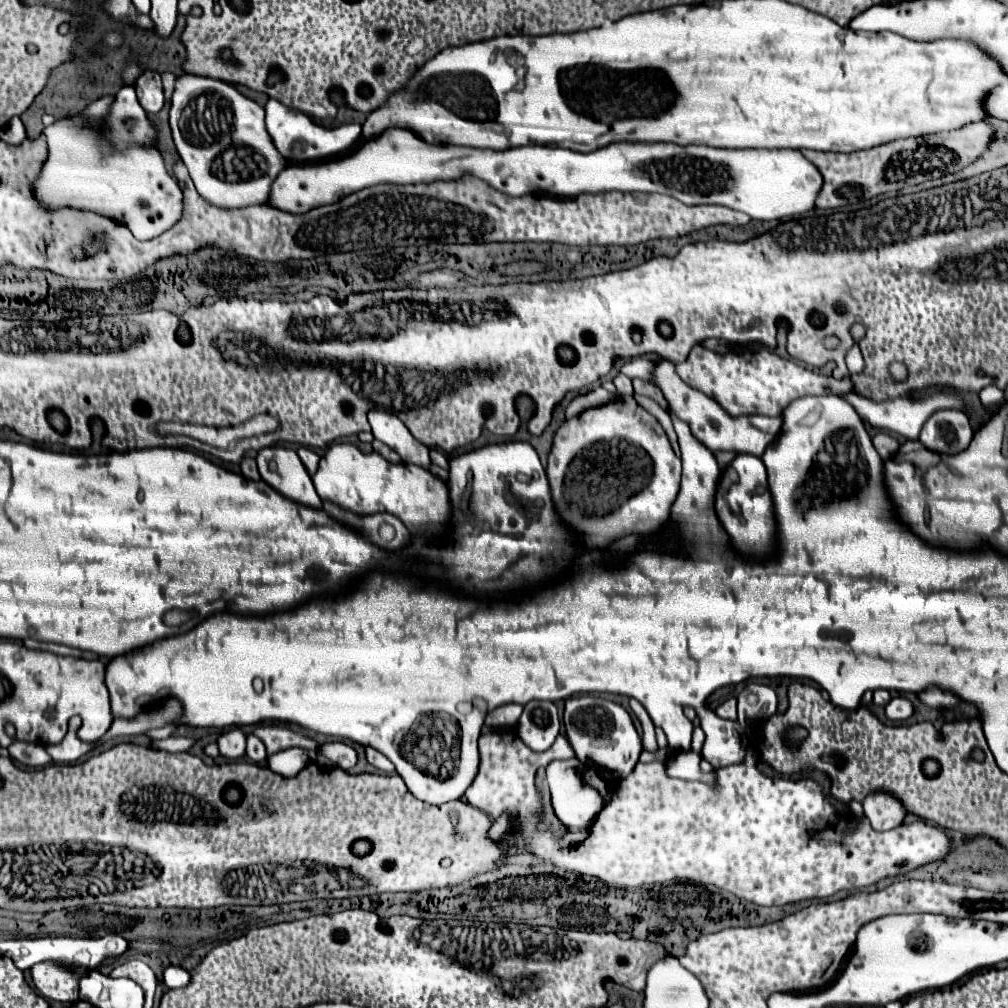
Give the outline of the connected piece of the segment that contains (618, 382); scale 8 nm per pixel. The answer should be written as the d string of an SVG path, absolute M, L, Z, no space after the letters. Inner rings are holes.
M618 374L615 379L613 380L613 383L617 389L617 393L620 395L628 394L628 395L634 395L634 389L632 385L632 380L629 379L624 374Z

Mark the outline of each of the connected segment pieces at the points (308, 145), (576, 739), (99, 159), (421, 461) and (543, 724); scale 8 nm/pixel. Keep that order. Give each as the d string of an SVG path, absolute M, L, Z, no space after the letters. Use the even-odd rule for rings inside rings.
M278 100L266 102L266 128L268 128L268 134L272 136L278 152L286 160L292 160L292 162L316 160L316 158L326 158L326 156L338 154L338 152L350 148L356 142L356 138L360 136L360 124L342 124L338 128L324 128L324 126L314 124L306 114L286 108Z
M598 696L568 698L564 710L564 726L568 742L572 744L580 762L592 762L594 766L612 772L616 778L624 778L634 770L642 752L642 740L632 724L630 714L620 704Z
M102 96L88 104L82 112L74 116L66 116L56 120L54 124L44 128L44 134L48 138L48 160L36 180L34 190L48 206L72 206L78 210L90 210L102 216L108 216L120 224L124 224L134 238L138 240L152 240L172 228L176 220L182 216L182 190L178 188L176 178L166 172L166 166L162 162L162 156L156 148L148 144L136 144L130 142L124 150L118 150L112 140L106 134L106 116L110 112L114 96Z
M372 410L368 412L368 420L372 426L374 438L388 444L392 450L396 450L402 462L410 462L422 468L430 466L428 448L422 442L418 442L408 432L408 428L404 428L398 416L392 416L390 412L384 412L384 410Z
M528 702L516 724L516 732L528 748L536 752L548 750L560 732L560 718L554 702Z

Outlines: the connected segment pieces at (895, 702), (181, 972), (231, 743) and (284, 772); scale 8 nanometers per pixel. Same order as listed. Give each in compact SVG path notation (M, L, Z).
M896 696L888 702L888 706L886 706L886 718L888 720L898 722L898 720L908 720L910 716L912 716L912 704L906 698Z
M170 964L170 966L164 970L164 984L166 984L168 988L186 986L188 980L190 980L190 974L188 974L184 968L180 968L180 966L172 966L172 964Z
M240 728L228 730L218 738L218 746L220 746L220 754L224 758L236 760L236 758L244 756L244 752L246 752L246 736Z
M302 748L284 750L278 754L272 754L268 758L268 768L280 776L296 776L300 770L304 770L310 764L310 752Z

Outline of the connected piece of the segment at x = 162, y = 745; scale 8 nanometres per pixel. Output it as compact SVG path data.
M166 738L166 740L152 742L152 746L158 750L168 750L168 752L186 752L192 746L192 740L190 738Z

